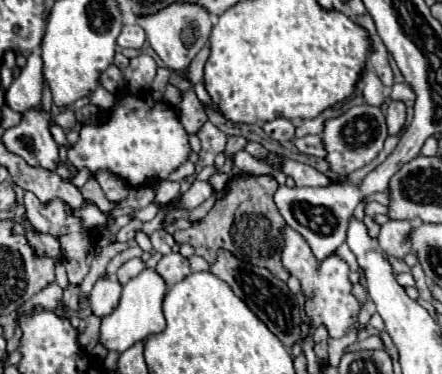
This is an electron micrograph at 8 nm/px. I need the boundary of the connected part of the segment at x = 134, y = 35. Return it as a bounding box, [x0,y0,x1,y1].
[117,24,145,48]

